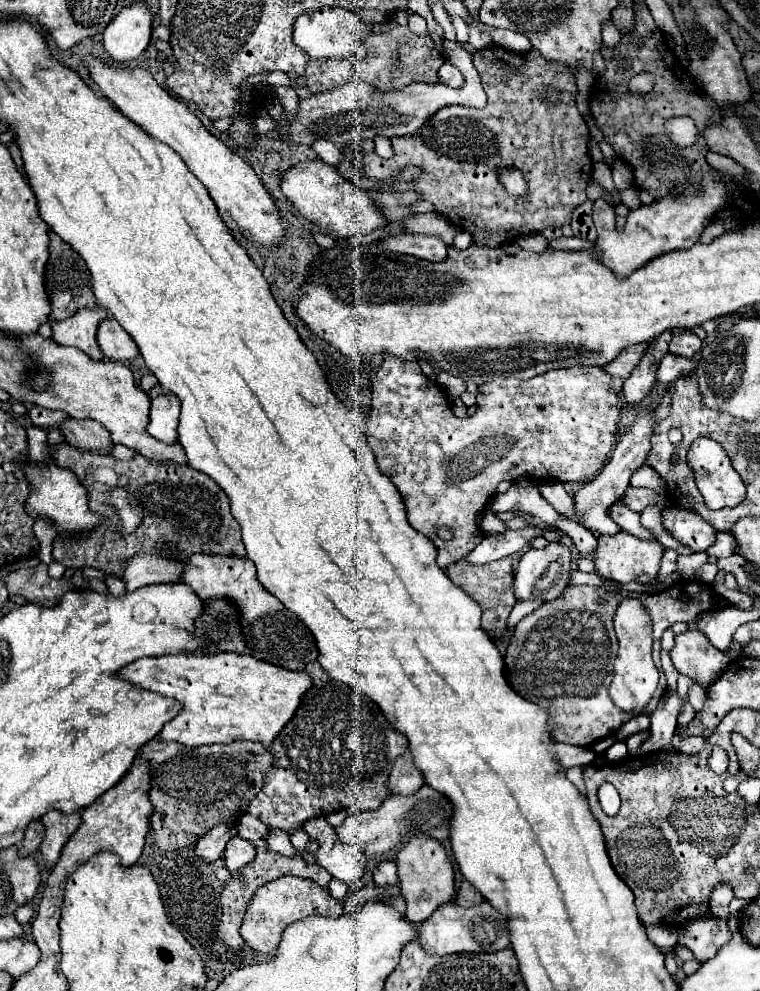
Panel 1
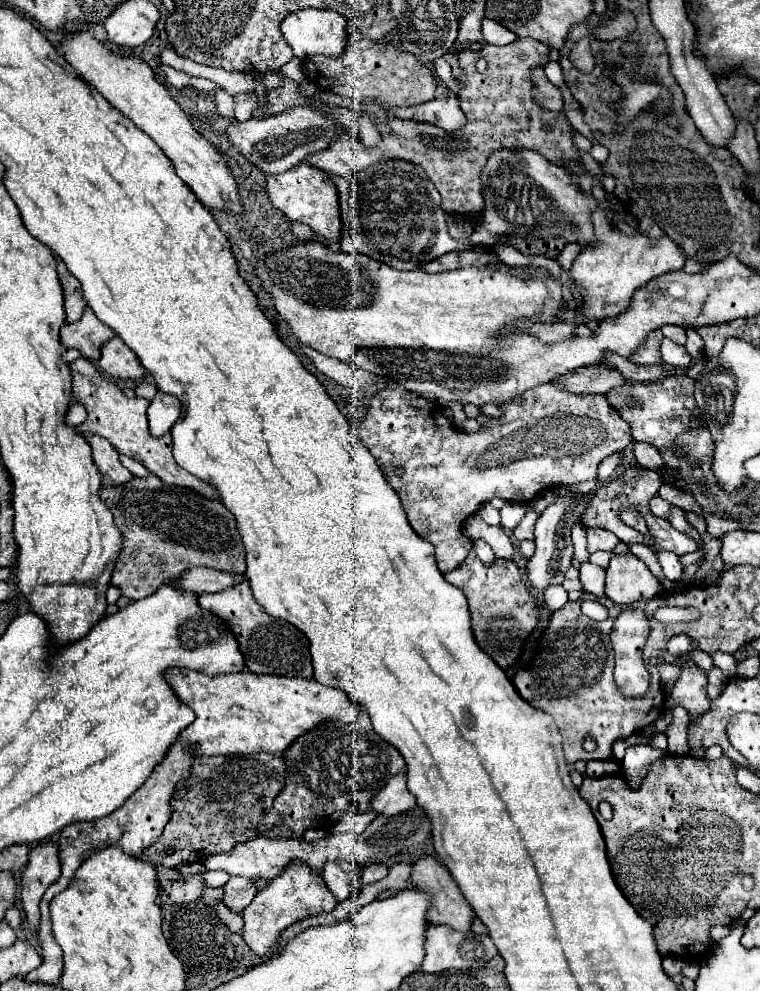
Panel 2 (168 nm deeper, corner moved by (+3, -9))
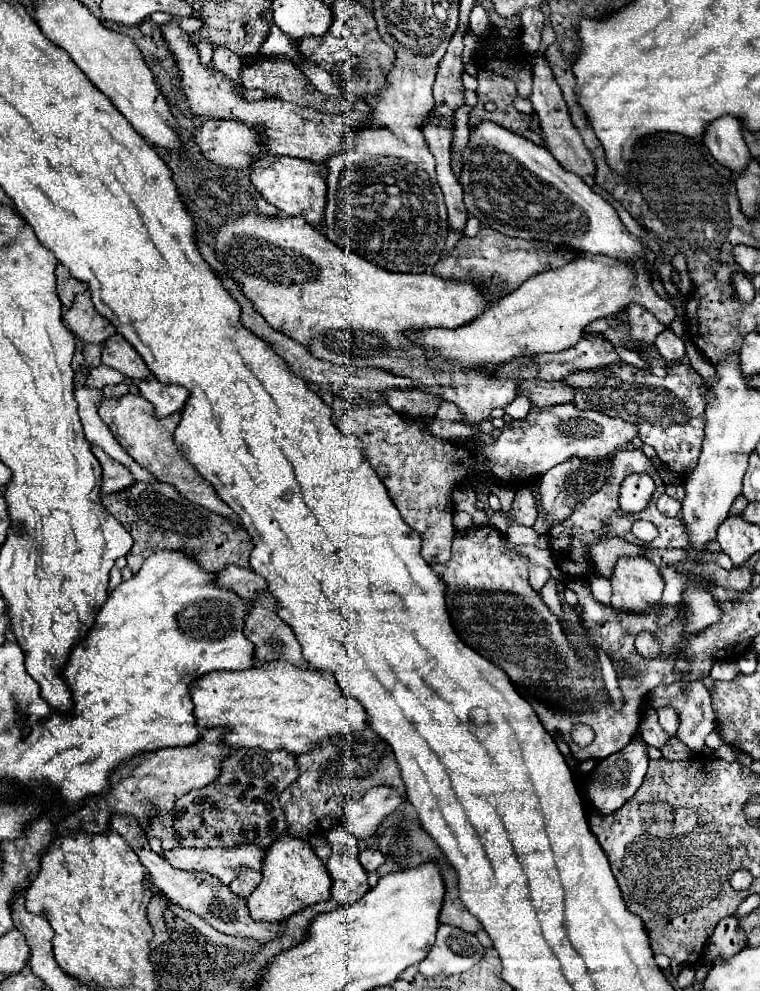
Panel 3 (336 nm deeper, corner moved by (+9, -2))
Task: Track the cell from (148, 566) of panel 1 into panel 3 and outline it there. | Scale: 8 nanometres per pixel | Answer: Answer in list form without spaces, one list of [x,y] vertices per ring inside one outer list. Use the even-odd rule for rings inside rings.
[[[229,564],[221,572],[217,572],[215,582],[219,582],[221,588],[231,590],[245,600],[255,598],[257,590],[265,590],[265,580],[261,576],[257,576],[255,572],[251,572],[247,568],[241,568],[237,564]]]

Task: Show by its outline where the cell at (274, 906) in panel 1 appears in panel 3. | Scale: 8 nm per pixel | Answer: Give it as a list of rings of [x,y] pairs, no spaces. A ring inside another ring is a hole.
[[[281,836],[269,850],[267,850],[267,862],[263,866],[263,880],[255,888],[253,894],[249,894],[247,906],[249,914],[257,922],[281,922],[289,918],[291,914],[329,900],[331,898],[331,878],[325,868],[325,864],[315,856],[311,850],[311,844],[307,840]]]

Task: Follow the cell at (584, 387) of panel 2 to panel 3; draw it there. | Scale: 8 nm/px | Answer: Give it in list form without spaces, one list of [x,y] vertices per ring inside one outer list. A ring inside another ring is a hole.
[[[523,380],[519,384],[519,394],[525,394],[531,404],[535,406],[551,406],[551,404],[563,404],[563,402],[571,402],[575,398],[575,388],[561,382],[561,380]]]

